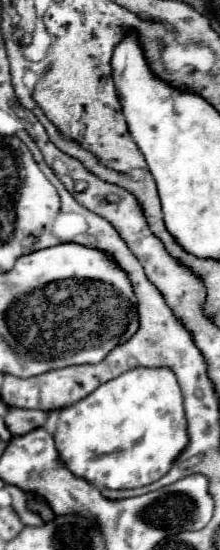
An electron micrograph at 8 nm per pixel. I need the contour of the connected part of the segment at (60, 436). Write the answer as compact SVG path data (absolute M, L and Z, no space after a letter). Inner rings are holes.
M133 368L93 390L81 402L63 408L55 430L55 446L63 466L81 480L95 482L103 488L141 488L163 478L179 454L189 446L183 392L175 372L161 368Z

